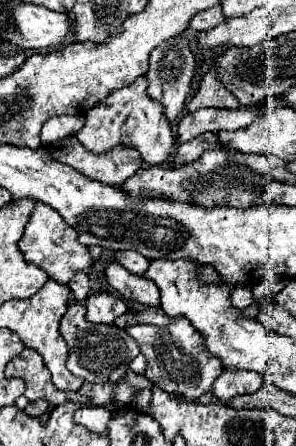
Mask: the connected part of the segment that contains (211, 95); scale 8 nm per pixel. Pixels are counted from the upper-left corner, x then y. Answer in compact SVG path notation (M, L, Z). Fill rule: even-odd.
M213 66L201 80L201 86L195 98L187 104L187 110L195 112L199 108L239 108L239 106L241 104L237 102L237 98L221 84L217 66Z

